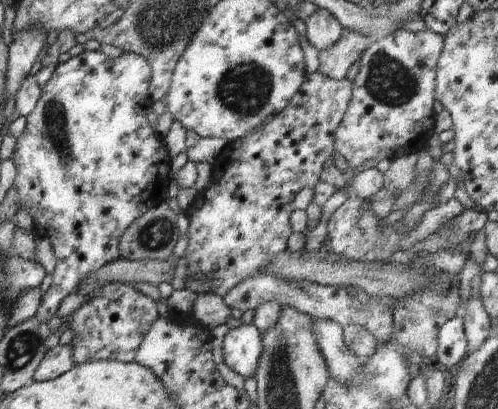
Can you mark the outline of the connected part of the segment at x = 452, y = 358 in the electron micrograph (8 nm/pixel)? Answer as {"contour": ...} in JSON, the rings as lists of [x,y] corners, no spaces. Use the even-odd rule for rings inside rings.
{"contour":[[[462,315],[444,324],[439,330],[438,338],[438,367],[451,368],[464,360],[468,352]]]}

